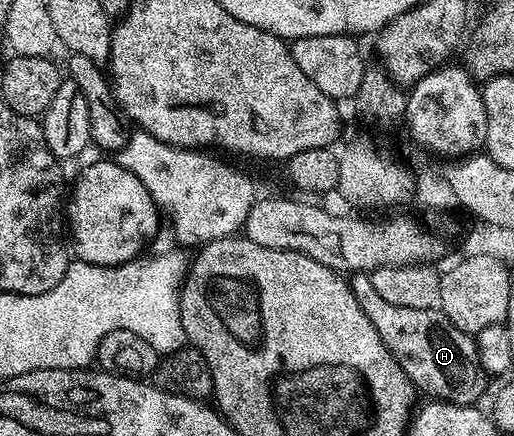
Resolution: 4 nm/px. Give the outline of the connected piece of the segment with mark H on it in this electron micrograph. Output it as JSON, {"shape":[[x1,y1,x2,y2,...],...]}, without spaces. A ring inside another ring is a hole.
{"shape":[[359,272,350,279,351,291,357,296,357,304,361,304,361,310,369,320,373,320,373,328,381,336,381,340,389,348,389,352,401,364,401,368,409,376,416,391,428,390,432,399,440,402,452,402,455,406,475,406,478,398,487,390,487,378,489,371,483,365,482,356,479,354,478,341,472,335,461,332,457,324,449,320,442,310,426,310,425,308,401,308,397,304,389,304,381,295,373,289,370,277,366,273]]}

